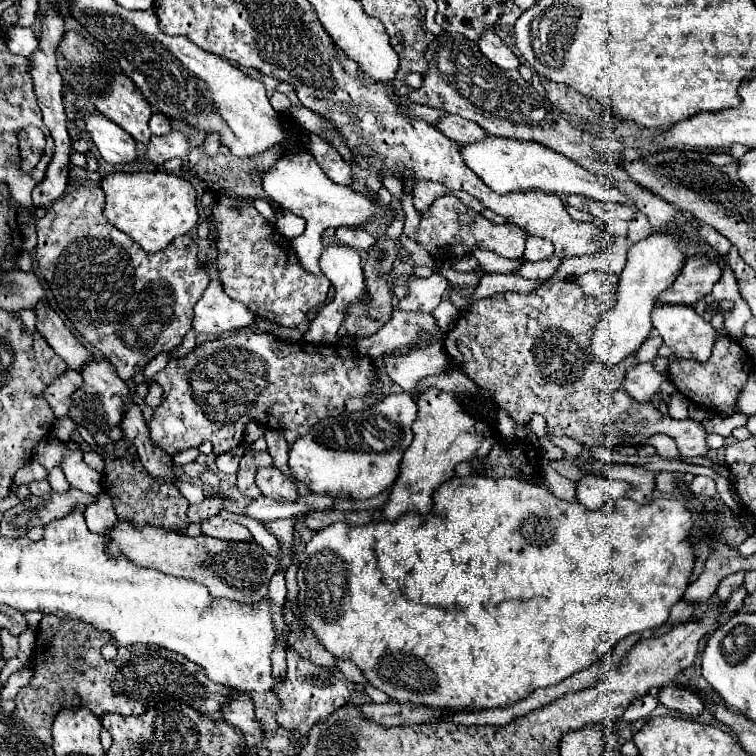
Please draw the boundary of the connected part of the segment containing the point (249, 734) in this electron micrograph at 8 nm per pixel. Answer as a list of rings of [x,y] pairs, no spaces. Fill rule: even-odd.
[[[238,692],[236,696],[232,696],[232,700],[228,700],[228,704],[224,704],[224,708],[220,708],[220,712],[228,724],[238,726],[244,732],[248,748],[254,748],[264,738],[260,728],[262,724],[254,718],[254,704],[248,694]]]

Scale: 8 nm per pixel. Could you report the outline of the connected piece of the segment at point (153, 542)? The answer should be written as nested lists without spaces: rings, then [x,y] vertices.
[[[118,522],[108,536],[108,550],[112,554],[124,554],[134,564],[154,568],[168,576],[200,582],[214,598],[228,598],[238,604],[260,602],[268,592],[270,578],[278,570],[278,560],[266,554],[256,542],[222,542],[210,536],[190,538],[160,526],[136,528],[130,522]]]

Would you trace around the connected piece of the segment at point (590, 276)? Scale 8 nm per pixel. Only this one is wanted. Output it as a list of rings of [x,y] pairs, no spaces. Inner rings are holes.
[[[586,272],[576,278],[576,284],[586,296],[600,296],[616,288],[618,276],[610,276],[606,272]]]

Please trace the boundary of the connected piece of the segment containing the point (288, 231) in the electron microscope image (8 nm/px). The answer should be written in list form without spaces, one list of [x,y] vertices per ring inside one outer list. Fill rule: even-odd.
[[[276,208],[274,212],[276,212],[276,228],[286,238],[292,240],[292,238],[296,238],[296,236],[300,236],[304,232],[304,228],[306,228],[304,218],[300,218],[300,216],[296,216],[296,214],[288,212],[288,210],[282,210],[282,208]]]

